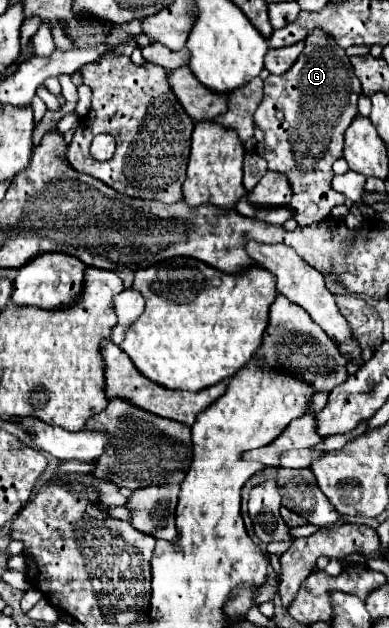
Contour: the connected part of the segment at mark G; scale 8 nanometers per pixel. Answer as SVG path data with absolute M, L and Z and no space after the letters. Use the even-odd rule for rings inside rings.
M313 29L307 35L305 49L289 71L265 79L265 97L255 111L255 125L265 133L263 143L257 145L257 153L269 163L271 171L287 175L293 187L289 205L295 209L299 225L323 221L335 205L343 205L345 201L331 187L331 167L343 157L343 133L357 115L359 95L361 83L351 71L349 57L321 29ZM275 111L283 111L283 121L275 119Z

